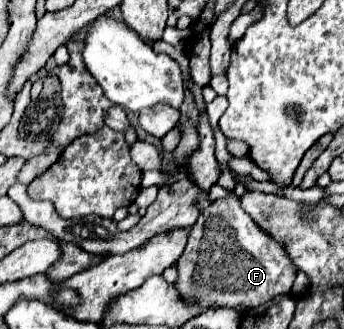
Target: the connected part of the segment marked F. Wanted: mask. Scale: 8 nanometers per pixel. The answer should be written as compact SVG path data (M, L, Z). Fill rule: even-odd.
M234 192L214 200L200 212L176 268L180 294L184 294L184 298L204 298L208 308L260 306L278 294L288 294L296 276L296 266L292 266L288 254L252 222Z

